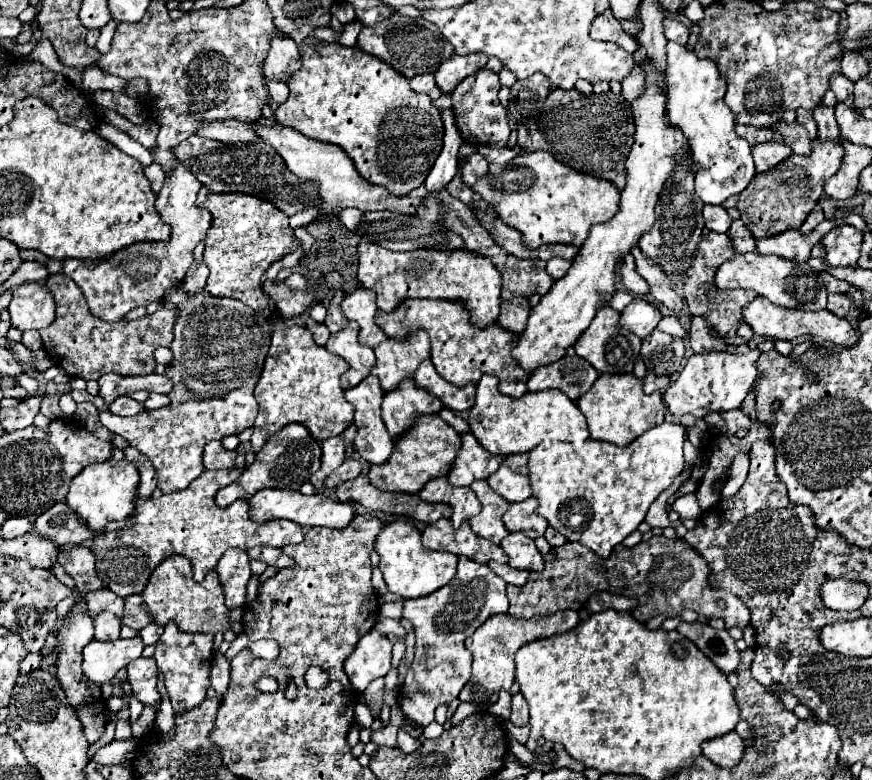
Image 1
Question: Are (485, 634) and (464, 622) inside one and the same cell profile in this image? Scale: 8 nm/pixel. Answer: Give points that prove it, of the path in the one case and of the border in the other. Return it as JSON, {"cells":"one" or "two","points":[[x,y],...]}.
{"cells":"two","points":[[465,685],[471,679],[473,663],[473,655],[465,646],[467,638],[472,636],[475,630],[483,622],[490,619],[491,616],[508,613]]}

